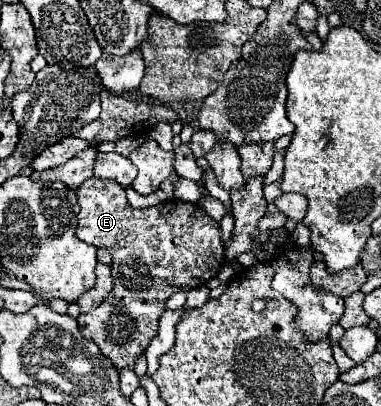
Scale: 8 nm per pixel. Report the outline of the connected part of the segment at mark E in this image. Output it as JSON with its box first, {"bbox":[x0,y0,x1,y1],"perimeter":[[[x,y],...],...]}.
{"bbox":[76,179,224,367],"perimeter":[[[86,179],[80,189],[76,189],[80,213],[78,213],[78,229],[76,235],[94,247],[108,249],[112,255],[112,277],[114,289],[112,293],[90,313],[82,313],[78,317],[78,325],[84,337],[92,339],[100,351],[118,367],[134,367],[134,361],[140,353],[146,351],[150,339],[158,335],[158,319],[164,313],[166,299],[176,291],[190,291],[198,285],[208,283],[216,277],[220,267],[224,265],[224,243],[220,223],[208,217],[200,205],[184,203],[170,199],[162,205],[148,209],[130,209],[126,203],[124,189],[112,179]]]}

